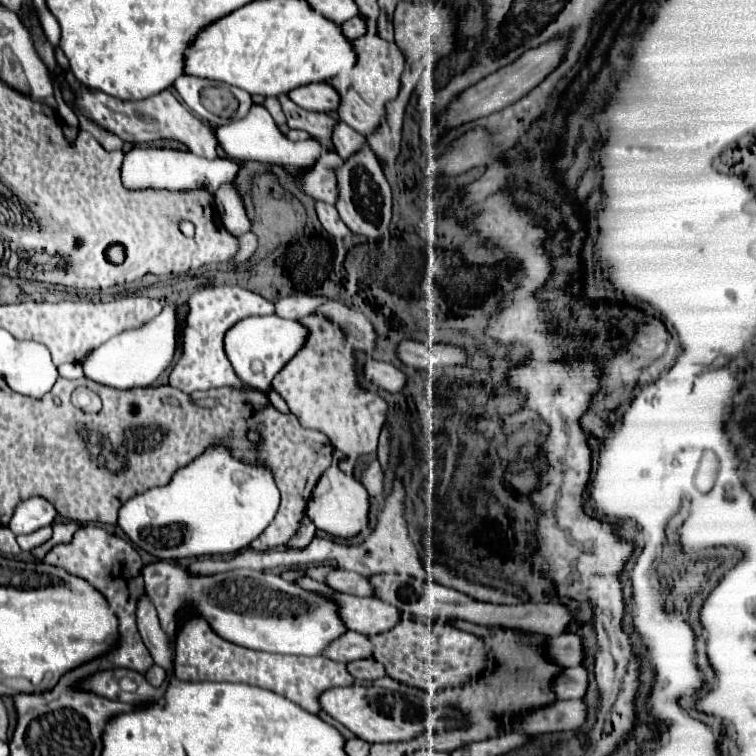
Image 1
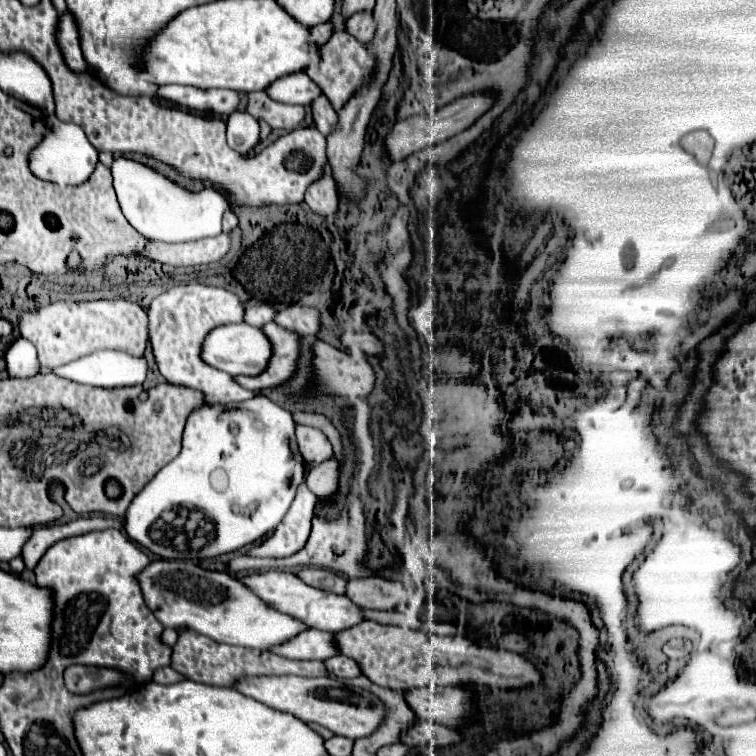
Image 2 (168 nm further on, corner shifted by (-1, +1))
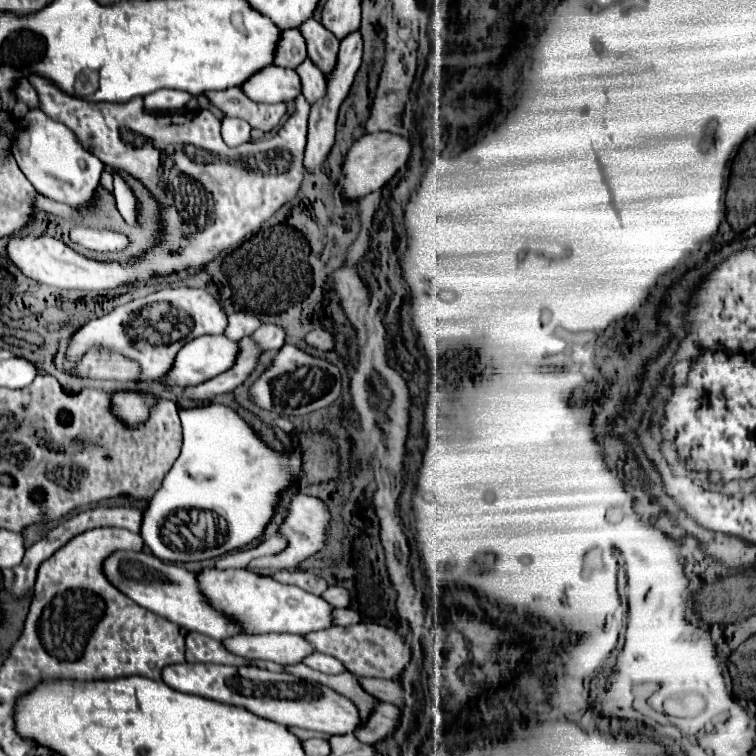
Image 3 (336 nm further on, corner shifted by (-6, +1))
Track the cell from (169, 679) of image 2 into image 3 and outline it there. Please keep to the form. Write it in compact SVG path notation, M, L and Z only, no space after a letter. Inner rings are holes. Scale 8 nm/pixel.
M172 664L162 670L162 680L180 692L204 696L210 700L242 706L256 716L274 720L284 726L298 726L326 734L350 734L360 726L360 712L352 700L332 692L322 684L300 680L292 674L268 672L254 666L220 666L220 664Z

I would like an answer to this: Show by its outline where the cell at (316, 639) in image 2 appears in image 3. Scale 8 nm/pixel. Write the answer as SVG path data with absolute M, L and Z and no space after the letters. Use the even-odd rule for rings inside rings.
M270 632L270 634L256 634L256 636L250 636L250 634L240 634L240 636L234 636L230 640L224 640L226 648L234 654L240 654L244 658L260 658L260 660L272 660L272 662L278 662L278 664L300 664L304 660L304 656L310 656L312 652L312 646L304 640L304 636L298 636L298 634L276 634L276 632Z

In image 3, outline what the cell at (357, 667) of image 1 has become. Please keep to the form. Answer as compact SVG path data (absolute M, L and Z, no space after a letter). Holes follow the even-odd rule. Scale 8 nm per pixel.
M314 652L314 654L306 656L304 664L314 668L314 670L320 670L324 674L342 674L342 672L346 672L346 668L344 668L344 664L340 664L340 660L336 660L332 656L326 656L326 654L320 654L320 652Z

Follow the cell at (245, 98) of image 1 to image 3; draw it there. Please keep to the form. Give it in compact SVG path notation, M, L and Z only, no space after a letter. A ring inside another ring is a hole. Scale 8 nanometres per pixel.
M158 90L152 92L148 96L144 96L144 106L148 112L168 112L168 110L182 110L194 96L190 92L182 92L182 90Z

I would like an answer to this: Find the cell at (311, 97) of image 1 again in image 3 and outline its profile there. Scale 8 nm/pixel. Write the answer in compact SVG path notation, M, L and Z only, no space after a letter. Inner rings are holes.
M270 66L254 74L250 80L242 84L242 90L246 96L254 102L290 102L296 100L296 96L302 94L300 78L296 76L296 70Z

